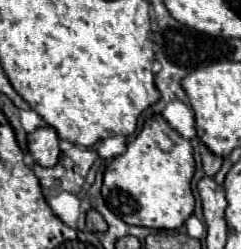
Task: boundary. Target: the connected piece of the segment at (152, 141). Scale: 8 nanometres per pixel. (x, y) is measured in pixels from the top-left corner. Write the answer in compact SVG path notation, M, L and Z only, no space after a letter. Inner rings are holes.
M161 114L145 120L143 130L127 144L125 154L115 156L103 174L103 200L123 222L147 228L179 228L193 214L195 198L191 178L195 172L193 148Z

